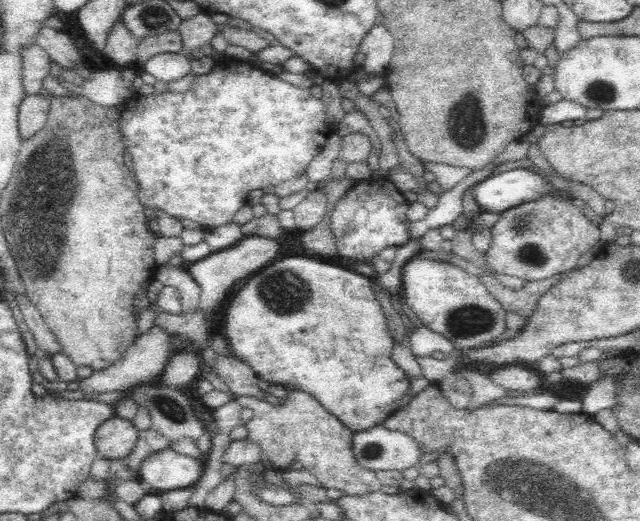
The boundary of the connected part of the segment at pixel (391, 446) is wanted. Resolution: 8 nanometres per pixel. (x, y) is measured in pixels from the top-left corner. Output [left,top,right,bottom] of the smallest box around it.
[352,424,423,471]

